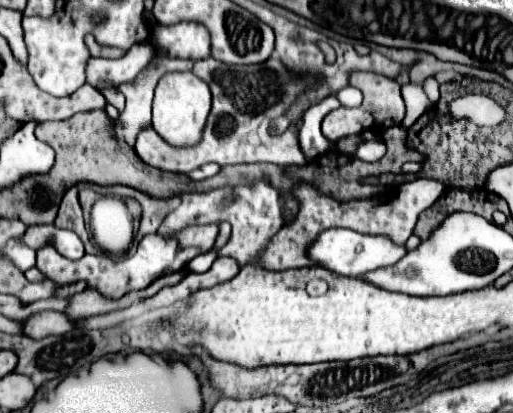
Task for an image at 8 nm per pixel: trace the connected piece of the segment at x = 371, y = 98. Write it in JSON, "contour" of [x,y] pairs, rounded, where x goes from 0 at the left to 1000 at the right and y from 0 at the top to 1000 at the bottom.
{"contour":[[[710,174],[706,184],[721,184],[723,196],[680,196],[680,203],[708,203],[706,223],[710,247],[702,262],[678,264],[663,259],[659,264],[639,271],[628,291],[628,324],[645,344],[657,344],[669,332],[682,327],[696,327],[710,315],[733,315],[733,320],[745,320],[760,305],[776,305],[784,300],[788,291],[788,242],[780,232],[780,203],[768,194],[768,189],[756,189],[756,184],[745,184],[745,179],[721,179],[721,174]]]}

